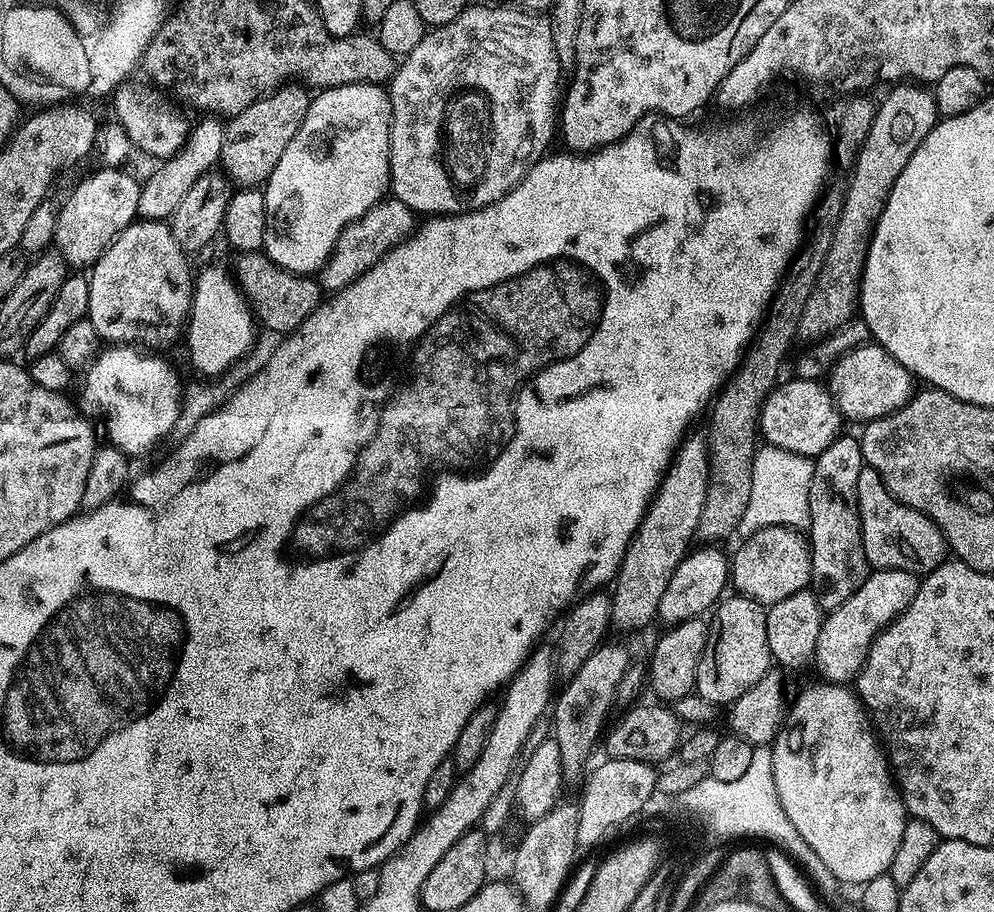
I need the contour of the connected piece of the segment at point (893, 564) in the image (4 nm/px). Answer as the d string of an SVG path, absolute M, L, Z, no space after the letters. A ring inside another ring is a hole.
M867 466L862 474L858 474L858 510L862 526L862 546L873 569L893 568L927 574L944 563L946 541L940 528L926 514L893 498L880 475Z

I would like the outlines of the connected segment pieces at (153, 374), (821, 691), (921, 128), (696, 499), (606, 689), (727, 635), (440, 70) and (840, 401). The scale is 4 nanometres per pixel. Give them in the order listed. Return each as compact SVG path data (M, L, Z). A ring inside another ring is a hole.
M108 346L86 369L88 392L108 415L109 441L130 458L150 451L172 427L177 427L180 418L180 380L175 370L156 356L130 346Z
M819 683L806 689L793 704L791 701L776 739L770 745L774 762L774 786L778 790L782 810L786 810L786 818L796 820L798 814L788 792L800 792L804 784L808 784L806 835L810 850L814 850L814 854L826 862L841 885L863 886L887 873L890 862L894 862L894 853L898 851L898 842L902 842L902 830L906 830L906 822L910 817L904 799L900 797L900 790L896 787L885 749L878 743L874 725L859 695L839 684Z
M900 82L889 88L892 89L885 94L884 101L876 104L870 130L855 153L856 166L852 170L844 200L839 203L840 214L834 226L834 238L830 238L830 250L826 250L826 258L822 258L822 270L818 270L814 290L810 290L806 306L802 306L802 318L796 331L801 341L825 340L834 330L857 315L860 281L864 279L868 248L872 244L872 233L876 230L878 218L890 198L894 182L898 182L898 174L906 170L906 162L910 162L922 138L930 134L937 122L936 98L927 87Z
M689 435L677 448L672 464L664 474L664 481L652 497L646 514L626 550L611 589L611 627L624 632L636 632L657 619L658 602L666 586L684 561L689 551L688 542L696 533L696 526L702 514L705 501L705 486L708 485L708 450L703 435Z
M601 643L600 647L592 651L590 658L586 658L582 670L578 670L578 674L574 674L571 680L563 685L564 689L561 692L559 689L554 700L554 712L556 708L554 739L561 750L563 775L569 781L570 779L579 781L585 775L589 767L588 755L591 754L596 739L599 736L601 739L602 729L605 727L604 718L612 702L617 701L620 679L626 674L630 663L628 652L622 645L608 643ZM600 727L602 727L601 732Z
M728 594L711 609L708 625L708 641L702 658L698 662L694 692L707 702L731 706L758 678L762 678L773 667L770 642L766 638L765 605L748 596Z
M485 2L465 7L454 22L440 28L425 31L422 42L410 50L408 56L399 61L390 83L387 85L388 97L392 103L392 129L390 130L390 192L402 202L413 214L455 214L474 208L485 208L487 204L498 202L511 192L512 187L523 178L535 164L549 151L548 143L552 132L558 128L558 113L562 103L562 80L560 84L560 67L562 61L556 52L556 42L552 37L552 25L543 15L526 12L522 8L511 6L492 7Z
M876 342L850 350L850 354L846 354L832 367L826 380L827 390L841 417L845 421L860 420L859 422L877 420L898 411L905 402L912 399L912 384L914 385L912 373Z

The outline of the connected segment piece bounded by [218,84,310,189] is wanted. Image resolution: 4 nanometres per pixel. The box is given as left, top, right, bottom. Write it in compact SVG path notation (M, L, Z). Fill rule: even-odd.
M281 86L227 121L218 164L233 185L241 189L255 188L268 181L274 166L278 166L278 158L282 158L282 150L286 150L290 138L298 134L298 126L302 126L302 118L306 118L309 99L307 87Z

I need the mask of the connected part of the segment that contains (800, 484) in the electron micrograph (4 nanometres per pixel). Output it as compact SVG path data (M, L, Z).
M770 443L757 447L756 456L752 460L752 485L750 486L750 502L746 502L746 514L742 514L738 529L741 537L753 536L758 530L770 526L807 530L810 526L810 478L814 478L815 459L802 454L794 454L790 450L775 448Z

